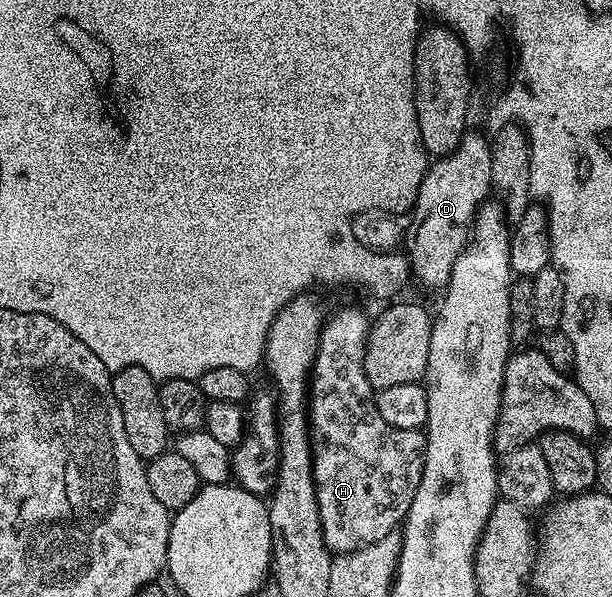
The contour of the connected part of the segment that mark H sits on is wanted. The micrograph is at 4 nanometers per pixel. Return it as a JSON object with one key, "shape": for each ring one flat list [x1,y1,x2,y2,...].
{"shape":[[342,309,334,318,327,320,322,327,322,338,318,344,317,357,311,369,311,383,308,387,310,400,308,409,313,428,322,435,322,449,315,456,314,463,314,484,318,486,318,510,320,511,320,523,322,524,322,534,326,539,326,545,331,554,341,555,343,553,354,553,366,545,376,543,380,539,391,536,395,532,394,528,401,526,406,520,406,513,412,507,412,499,420,487,420,479,424,471,426,462,426,434,416,429,402,429,392,427,385,422,378,407,377,394,374,386,367,377,364,369,364,355,366,354,367,335,369,333,370,319,358,309]]}

